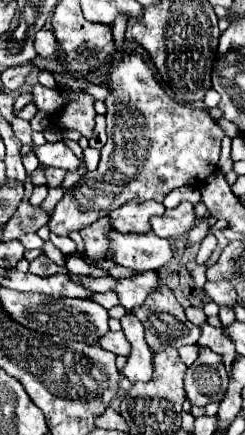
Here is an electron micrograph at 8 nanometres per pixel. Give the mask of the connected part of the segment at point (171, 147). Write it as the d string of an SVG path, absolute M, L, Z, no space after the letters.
M137 54L123 56L121 62L111 62L109 78L113 94L105 100L107 144L101 148L97 170L83 174L51 214L51 232L59 236L91 226L131 200L163 202L175 188L199 188L211 172L217 172L221 138L225 134L207 110L193 110L175 102Z

